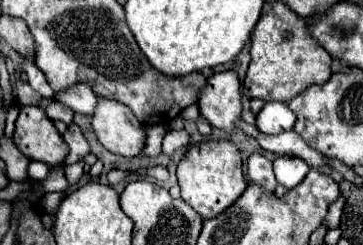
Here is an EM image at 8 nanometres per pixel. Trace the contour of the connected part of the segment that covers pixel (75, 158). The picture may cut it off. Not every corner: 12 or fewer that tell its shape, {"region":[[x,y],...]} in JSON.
{"region":[[71,124],[63,134],[71,148],[65,164],[75,164],[91,152],[81,128]]}

